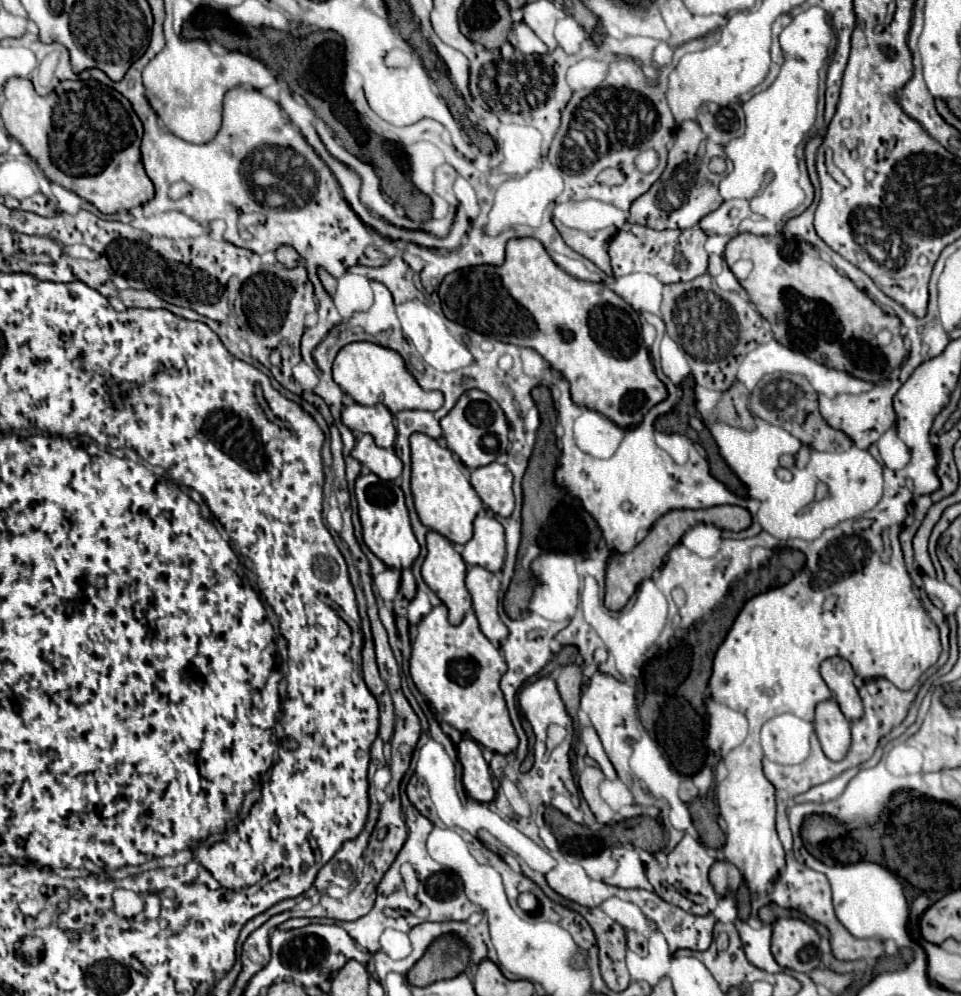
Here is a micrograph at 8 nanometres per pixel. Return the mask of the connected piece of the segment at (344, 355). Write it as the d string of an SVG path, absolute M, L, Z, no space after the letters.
M354 342L338 352L334 360L334 382L358 404L374 406L382 402L392 414L400 410L438 410L444 404L442 392L426 392L418 386L398 352L370 342Z

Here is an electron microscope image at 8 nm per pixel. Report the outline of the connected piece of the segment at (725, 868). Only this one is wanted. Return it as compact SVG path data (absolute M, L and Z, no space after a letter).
M714 862L710 868L710 882L720 896L734 896L742 884L742 874L732 862Z

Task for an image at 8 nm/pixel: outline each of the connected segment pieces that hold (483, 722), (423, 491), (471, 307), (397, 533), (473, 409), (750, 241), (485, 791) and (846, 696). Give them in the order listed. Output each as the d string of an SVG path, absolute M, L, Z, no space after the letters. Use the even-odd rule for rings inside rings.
M440 604L418 624L410 658L410 676L416 688L440 712L444 722L498 754L510 754L518 748L518 736L500 690L504 672L506 662L500 650L482 634L474 612L468 612L458 626L452 626L446 606Z
M412 434L410 448L412 496L420 522L434 532L446 536L454 544L466 544L472 538L472 522L482 510L482 500L472 488L468 476L462 472L462 464L452 456L448 448L442 448L434 438L426 434Z
M536 238L508 240L506 260L500 266L480 264L448 274L442 280L438 296L448 320L506 344L534 348L552 368L564 374L570 382L572 400L576 404L602 412L622 428L636 426L650 408L668 398L668 390L656 376L654 364L644 346L638 312L604 284L578 280L564 272Z
M376 474L358 476L354 488L358 500L358 514L362 520L362 534L366 546L388 566L388 568L410 568L412 562L418 558L420 544L412 532L408 508L404 504L404 492L398 484L380 480Z
M468 390L460 396L456 406L440 420L440 426L444 430L444 438L448 442L448 448L470 468L480 468L496 460L498 454L506 452L510 446L508 440L508 422L498 406L496 400L492 400L488 394L480 390Z
M738 234L726 244L724 260L728 266L732 266L742 258L752 260L754 268L740 284L758 312L772 324L772 332L780 344L798 350L820 364L844 370L868 382L888 378L906 358L908 352L900 336L900 320L876 306L862 290L854 286L850 278L842 278L836 268L822 260L820 252L808 242L784 238L782 234ZM780 314L784 320L778 320ZM866 324L876 332L880 332L880 328L892 332L892 342L882 346L882 362L870 362L874 360L874 346L862 338L862 328Z
M462 740L458 744L458 758L464 768L464 788L478 802L492 802L496 796L496 786L492 782L492 772L482 752L474 740Z
M840 656L828 658L820 666L820 674L840 704L842 714L848 720L858 720L862 716L862 700L854 686L854 670L850 662Z

